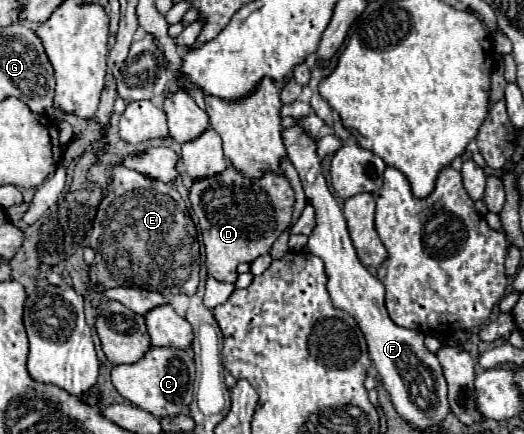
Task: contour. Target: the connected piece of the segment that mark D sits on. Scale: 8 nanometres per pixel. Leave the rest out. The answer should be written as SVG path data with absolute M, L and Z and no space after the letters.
M227 166L221 174L193 180L189 200L199 218L207 274L221 282L235 282L237 264L251 264L255 258L269 254L273 242L291 226L295 192L283 174L265 170L261 178L247 178L235 166Z

